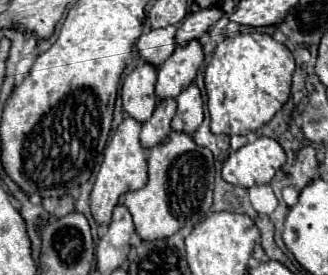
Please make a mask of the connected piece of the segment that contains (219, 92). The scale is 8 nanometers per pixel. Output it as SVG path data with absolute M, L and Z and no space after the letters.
M266 33L226 37L206 67L206 97L210 129L216 135L246 135L266 125L290 97L294 73L292 53Z

